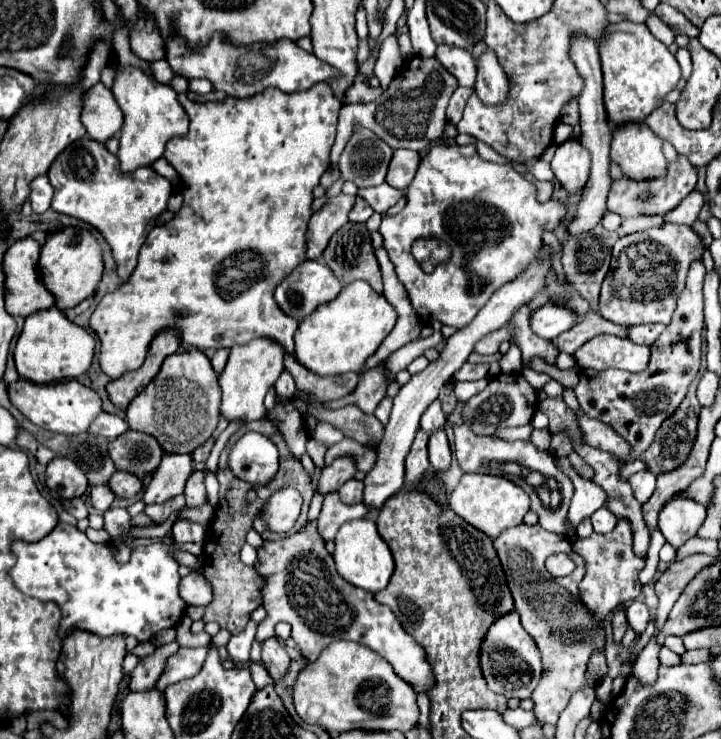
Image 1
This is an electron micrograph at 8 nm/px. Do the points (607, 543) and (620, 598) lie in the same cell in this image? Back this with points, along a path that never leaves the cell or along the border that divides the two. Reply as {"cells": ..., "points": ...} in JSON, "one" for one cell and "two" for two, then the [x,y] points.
{"cells":"one","points":[[615,589]]}

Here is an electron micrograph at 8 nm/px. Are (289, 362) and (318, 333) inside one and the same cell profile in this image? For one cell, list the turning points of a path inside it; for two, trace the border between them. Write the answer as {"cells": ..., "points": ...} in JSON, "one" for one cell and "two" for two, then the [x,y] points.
{"cells":"two","points":[[293,353],[298,364],[307,368],[310,372],[315,372],[318,376],[339,376],[346,374],[346,372],[359,374]]}

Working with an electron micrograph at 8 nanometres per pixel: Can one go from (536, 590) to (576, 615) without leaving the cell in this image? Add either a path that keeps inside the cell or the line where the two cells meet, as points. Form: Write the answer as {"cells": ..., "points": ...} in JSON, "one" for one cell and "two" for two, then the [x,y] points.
{"cells":"one","points":[[548,616]]}

